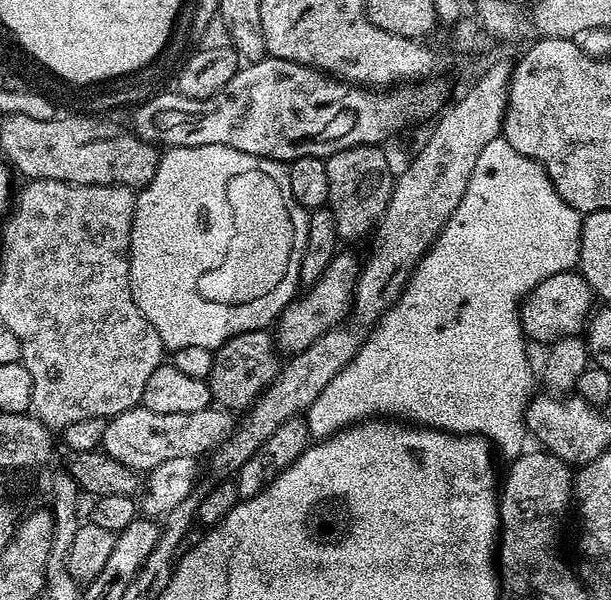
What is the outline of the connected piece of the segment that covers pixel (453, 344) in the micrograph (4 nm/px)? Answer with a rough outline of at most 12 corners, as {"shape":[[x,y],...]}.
{"shape":[[504,136],[307,411],[527,438],[525,295],[582,211]]}

